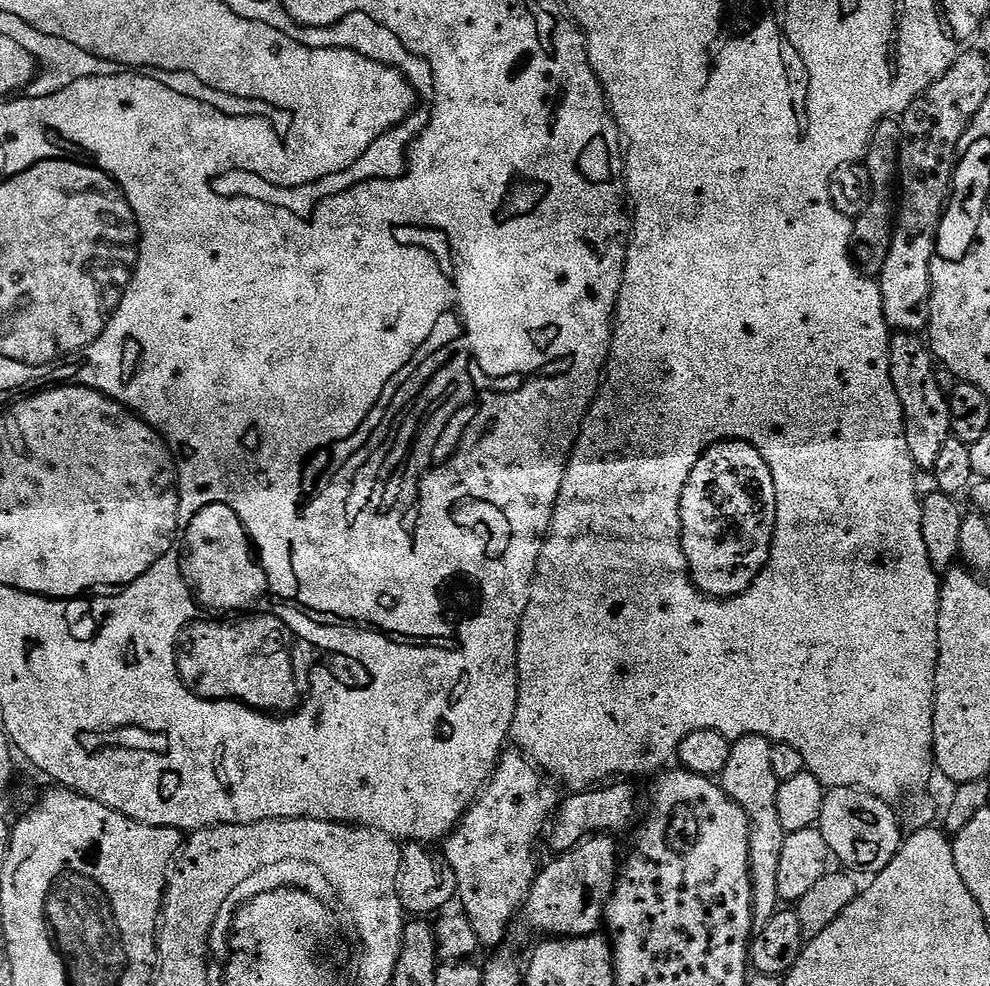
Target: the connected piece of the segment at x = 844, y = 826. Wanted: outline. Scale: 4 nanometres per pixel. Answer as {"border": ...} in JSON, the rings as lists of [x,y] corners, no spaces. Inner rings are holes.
{"border":[[[834,788],[825,795],[819,829],[833,857],[841,860],[845,869],[853,873],[880,872],[898,854],[902,843],[902,824],[891,803],[880,800],[857,788]]]}

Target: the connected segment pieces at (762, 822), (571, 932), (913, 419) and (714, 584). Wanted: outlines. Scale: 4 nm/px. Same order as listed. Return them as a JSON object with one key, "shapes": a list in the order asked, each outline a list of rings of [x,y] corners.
{"shapes":[[[[750,734],[732,741],[730,759],[722,770],[718,783],[742,810],[750,826],[750,878],[752,879],[752,923],[756,928],[766,926],[774,914],[781,911],[782,901],[778,894],[778,865],[782,859],[782,842],[786,835],[778,819],[778,790],[780,780],[774,778],[770,759],[773,741],[765,736]]],[[[608,834],[589,836],[569,852],[559,853],[548,865],[541,867],[531,884],[531,890],[525,896],[521,908],[509,925],[507,940],[518,942],[532,938],[571,938],[574,936],[590,936],[599,933],[604,919],[604,908],[618,879],[618,869],[622,864],[622,848],[615,844]]],[[[896,332],[888,342],[890,358],[890,378],[898,394],[898,402],[904,415],[906,446],[910,446],[910,458],[917,469],[931,470],[934,461],[942,450],[942,445],[952,435],[952,419],[946,388],[936,377],[937,361],[932,349],[923,335],[915,332]]],[[[738,440],[709,447],[683,487],[680,521],[683,552],[697,591],[728,599],[748,589],[768,564],[777,522],[774,478],[762,454]]]]}

